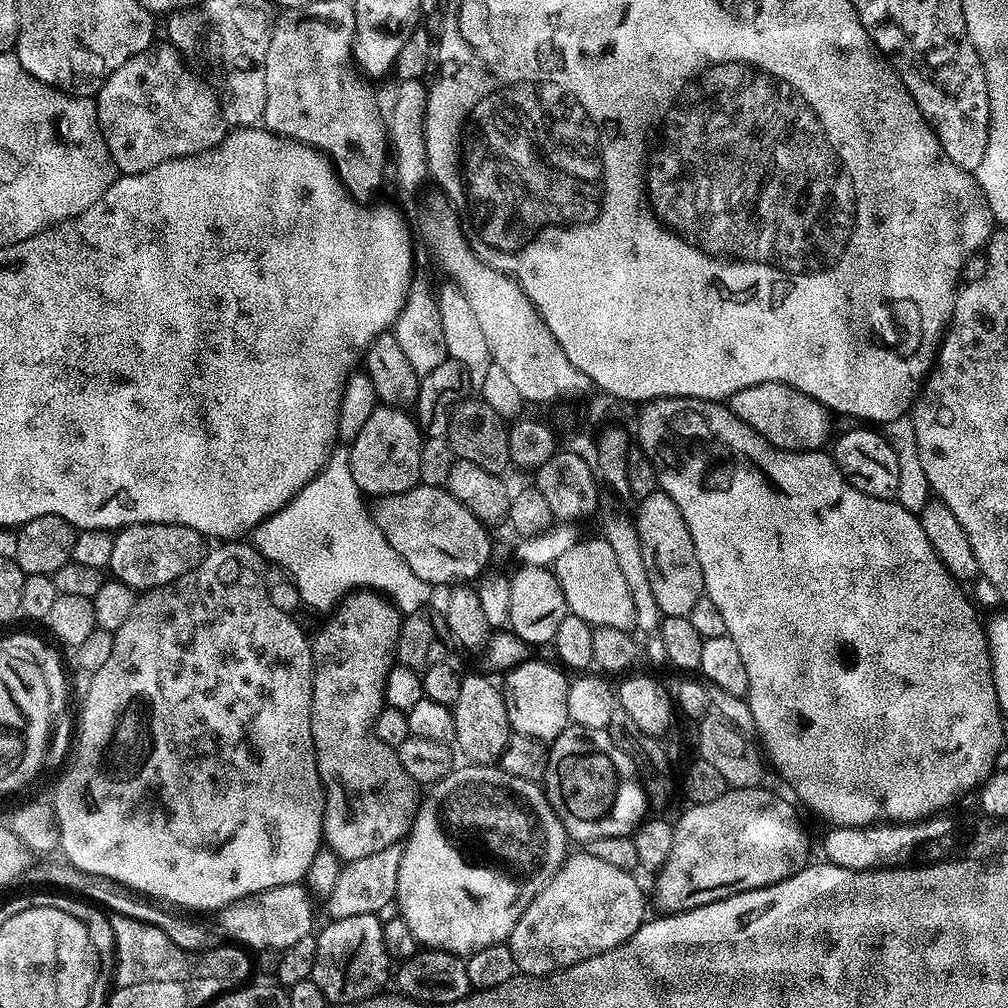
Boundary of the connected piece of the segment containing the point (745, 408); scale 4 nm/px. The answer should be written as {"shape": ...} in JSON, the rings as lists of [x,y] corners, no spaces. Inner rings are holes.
{"shape":[[[762,382],[758,386],[746,386],[746,390],[738,390],[728,397],[726,403],[739,420],[746,422],[746,426],[785,452],[811,452],[823,449],[829,443],[828,409],[814,398],[785,384]]]}

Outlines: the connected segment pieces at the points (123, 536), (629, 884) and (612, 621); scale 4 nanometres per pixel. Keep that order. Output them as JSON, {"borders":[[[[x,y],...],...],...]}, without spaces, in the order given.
{"borders":[[[[130,524],[114,535],[112,551],[107,571],[115,579],[143,594],[158,586],[166,586],[182,574],[190,574],[204,561],[206,555],[206,538],[190,526],[177,524]]],[[[583,850],[569,855],[548,884],[526,906],[506,941],[517,969],[526,976],[549,976],[586,958],[622,946],[646,919],[644,892],[633,873],[618,870]]],[[[581,539],[570,546],[562,558],[556,560],[554,571],[571,615],[582,618],[593,626],[614,626],[617,630],[631,629],[635,625],[634,598],[630,598],[626,577],[618,567],[614,550],[610,550],[604,540]]]]}

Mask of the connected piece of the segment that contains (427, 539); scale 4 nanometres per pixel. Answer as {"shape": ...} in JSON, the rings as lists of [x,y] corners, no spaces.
{"shape":[[[419,483],[402,494],[379,497],[373,504],[376,505],[371,505],[370,508],[372,521],[382,532],[386,542],[390,542],[390,546],[398,550],[406,566],[410,566],[410,570],[414,570],[414,574],[418,574],[418,578],[422,578],[428,584],[451,586],[459,582],[472,582],[489,567],[488,555],[492,552],[492,544],[488,541],[489,529],[474,518],[470,510],[466,510],[448,492],[447,487],[435,488]]]}

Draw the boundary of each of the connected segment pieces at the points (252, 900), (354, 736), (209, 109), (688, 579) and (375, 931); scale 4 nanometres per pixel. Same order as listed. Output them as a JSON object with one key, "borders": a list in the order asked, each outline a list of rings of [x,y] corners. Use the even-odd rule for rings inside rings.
{"borders":[[[[303,883],[274,886],[258,894],[250,894],[233,904],[225,904],[215,913],[215,927],[222,937],[248,950],[262,948],[286,949],[294,946],[298,938],[306,938],[312,929],[314,902]]],[[[353,590],[332,609],[328,620],[320,628],[320,633],[312,640],[312,737],[314,738],[314,750],[316,751],[316,765],[320,781],[324,787],[324,839],[323,843],[341,861],[347,862],[358,858],[370,858],[370,854],[378,854],[378,850],[386,850],[386,846],[394,846],[401,843],[407,837],[408,831],[412,829],[412,824],[416,820],[416,809],[422,799],[418,791],[416,781],[402,770],[402,762],[398,762],[398,754],[395,748],[386,746],[376,736],[376,719],[378,714],[386,706],[384,698],[384,683],[388,677],[388,672],[392,669],[396,654],[396,639],[400,637],[400,626],[402,623],[402,613],[387,596],[376,590]]],[[[171,42],[160,43],[153,43],[142,54],[134,54],[134,58],[122,62],[94,97],[100,133],[110,150],[117,173],[125,176],[138,176],[174,158],[209,152],[224,141],[226,135],[220,103],[211,88],[184,63],[184,57]]],[[[662,491],[652,492],[649,496],[639,497],[637,508],[634,508],[634,519],[636,521],[636,529],[638,530],[638,542],[642,548],[642,563],[646,566],[646,579],[650,582],[650,591],[654,594],[655,601],[658,602],[658,610],[661,617],[666,616],[688,616],[690,610],[694,610],[694,602],[698,602],[698,598],[704,595],[704,579],[702,578],[702,566],[698,566],[698,554],[694,554],[694,538],[690,538],[690,530],[686,526],[686,522],[682,518],[682,514],[678,510],[678,506],[674,506],[674,502],[670,497]]],[[[354,914],[354,918],[329,919],[327,923],[316,936],[318,954],[311,979],[318,982],[318,990],[322,990],[329,1005],[354,1006],[360,1000],[383,993],[384,983],[390,980],[390,957],[379,915]]]]}

